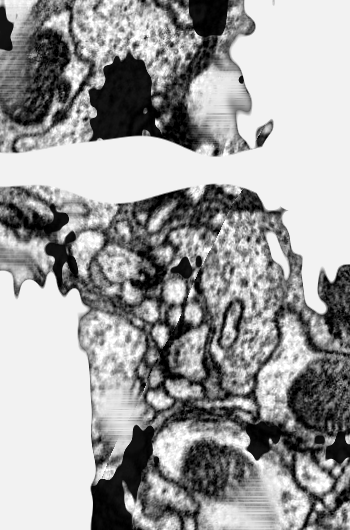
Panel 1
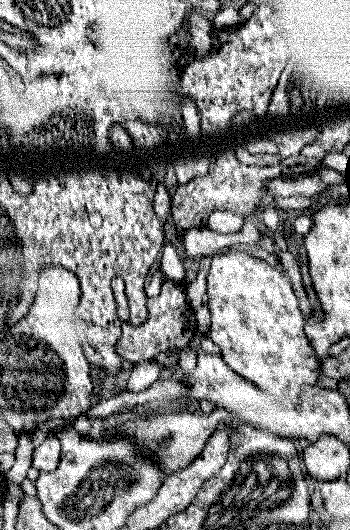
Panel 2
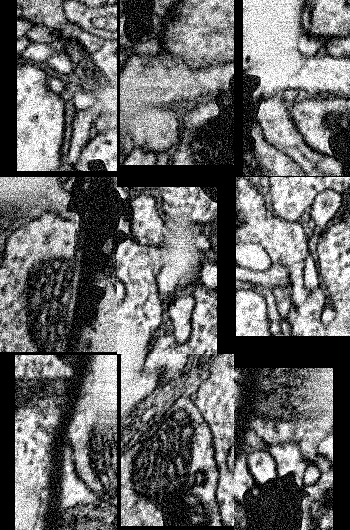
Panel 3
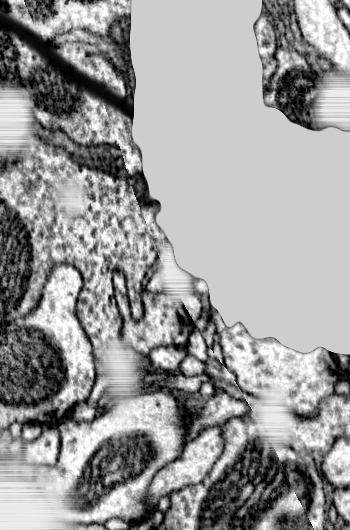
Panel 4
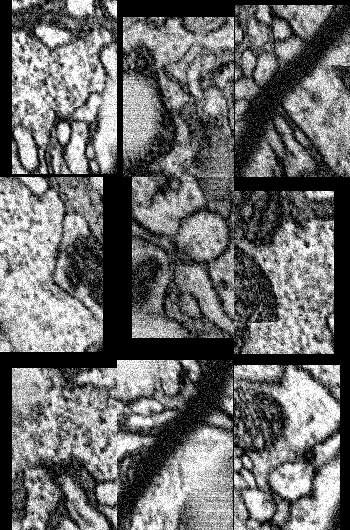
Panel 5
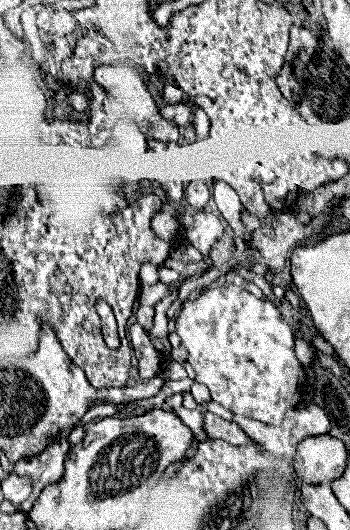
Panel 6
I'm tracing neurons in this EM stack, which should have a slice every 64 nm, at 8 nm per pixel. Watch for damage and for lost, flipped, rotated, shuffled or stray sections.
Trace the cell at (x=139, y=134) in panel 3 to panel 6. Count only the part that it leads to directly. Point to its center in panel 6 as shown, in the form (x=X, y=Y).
(x=321, y=460)

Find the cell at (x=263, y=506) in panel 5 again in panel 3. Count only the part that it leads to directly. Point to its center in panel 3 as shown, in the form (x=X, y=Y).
(x=261, y=463)

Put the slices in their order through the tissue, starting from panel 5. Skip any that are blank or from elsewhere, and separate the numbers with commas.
5, 6, 1, 4, 2, 3

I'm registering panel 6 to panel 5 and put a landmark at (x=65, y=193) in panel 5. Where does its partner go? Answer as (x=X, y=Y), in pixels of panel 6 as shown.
(x=290, y=9)

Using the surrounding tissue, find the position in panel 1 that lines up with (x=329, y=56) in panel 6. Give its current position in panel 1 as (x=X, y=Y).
(x=30, y=41)

